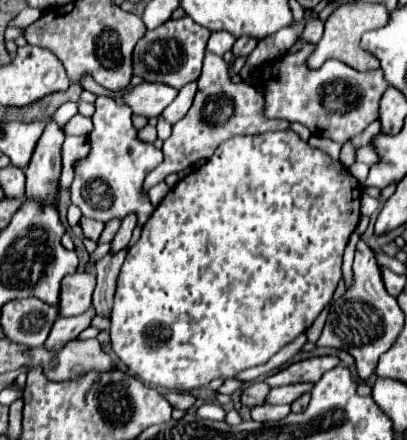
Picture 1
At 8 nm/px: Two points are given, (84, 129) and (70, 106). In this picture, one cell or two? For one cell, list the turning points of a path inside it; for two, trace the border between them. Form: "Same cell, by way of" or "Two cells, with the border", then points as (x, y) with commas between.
Two cells, with the border (62, 128), (65, 126), (65, 123), (68, 123), (75, 115), (77, 115), (78, 112)

